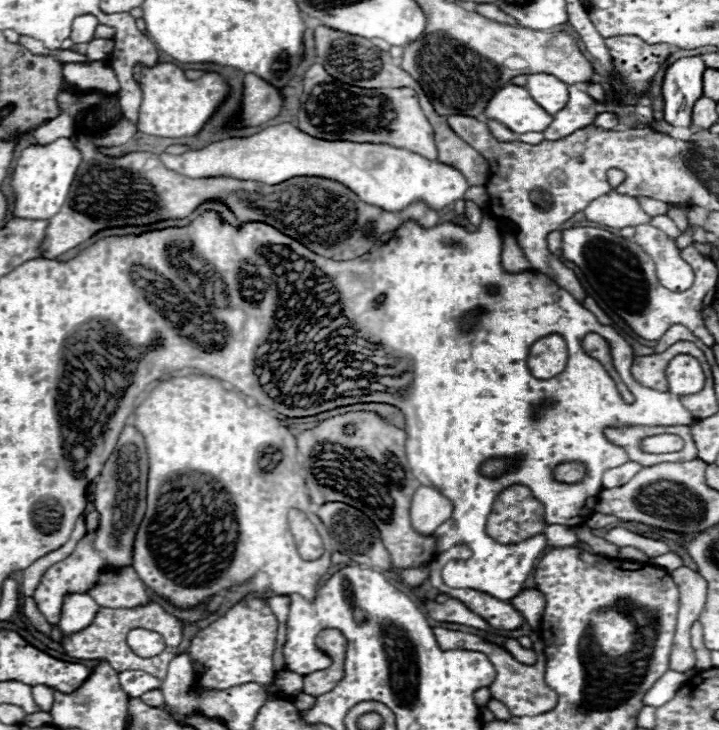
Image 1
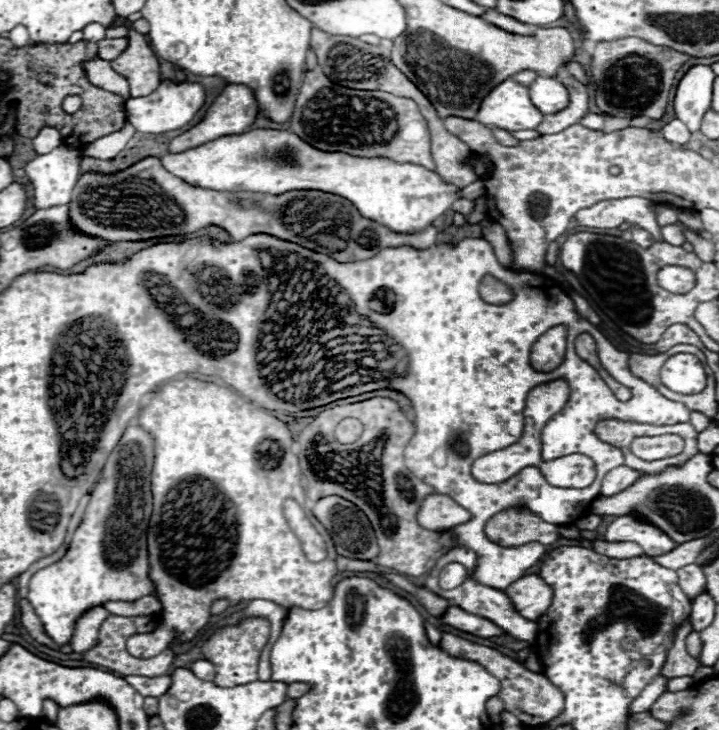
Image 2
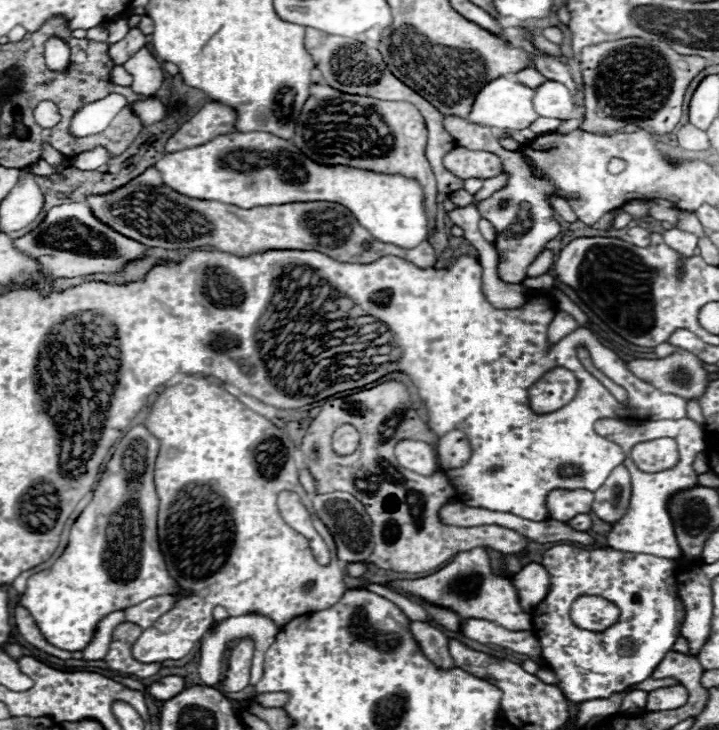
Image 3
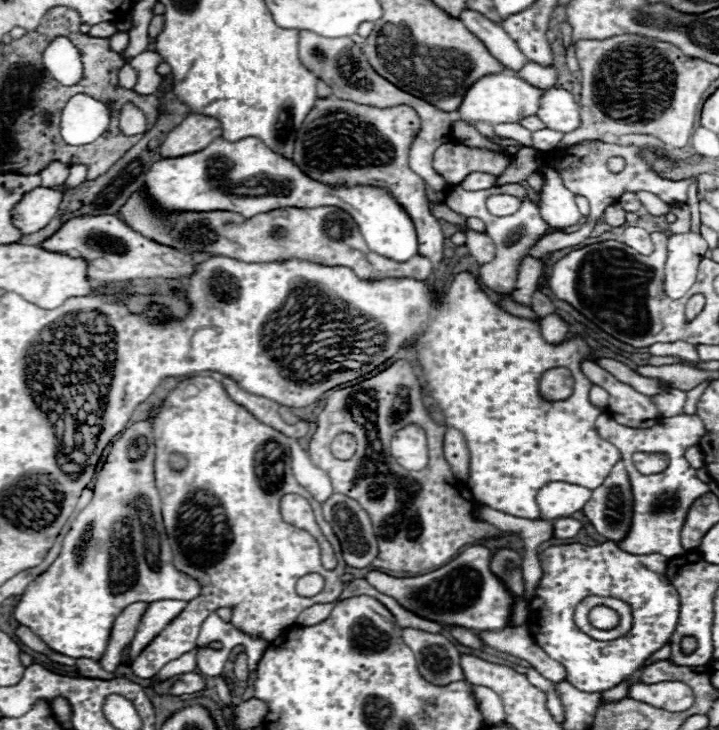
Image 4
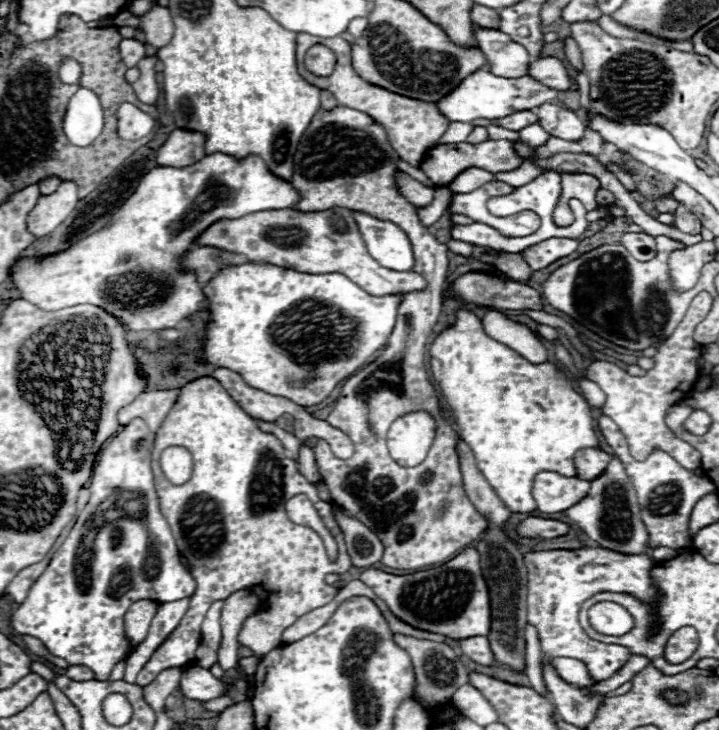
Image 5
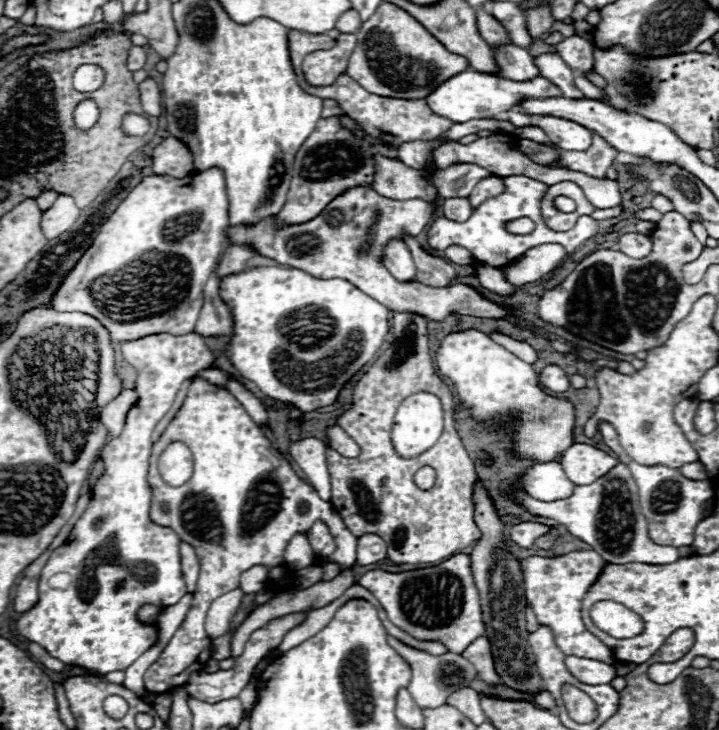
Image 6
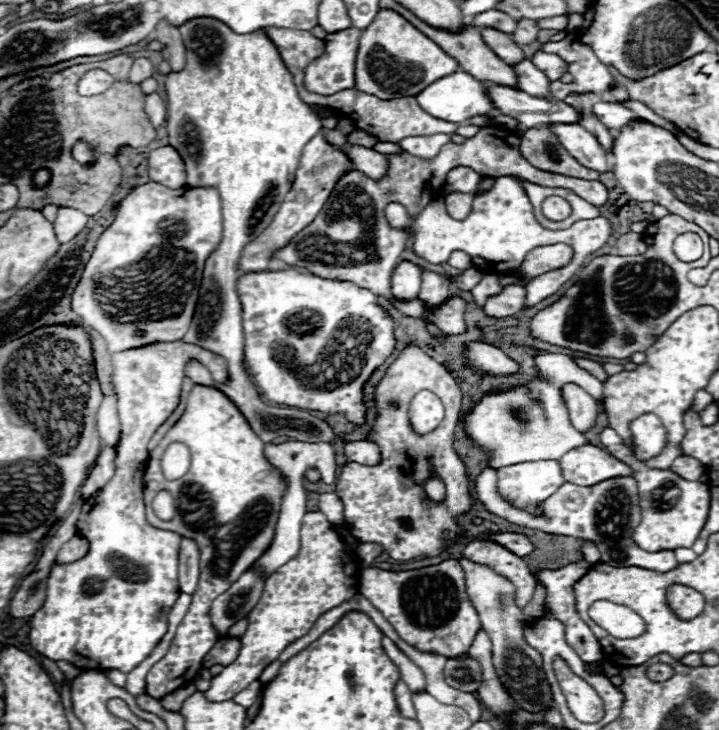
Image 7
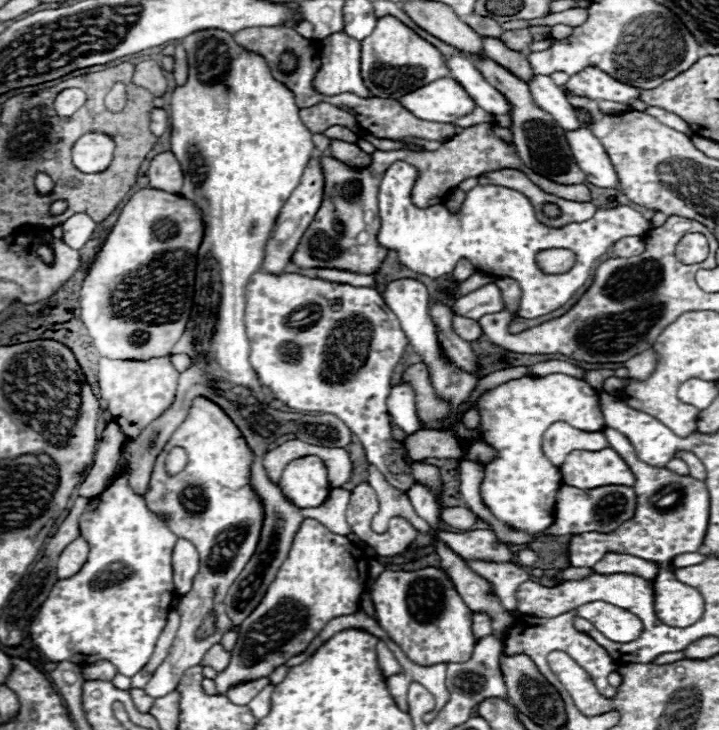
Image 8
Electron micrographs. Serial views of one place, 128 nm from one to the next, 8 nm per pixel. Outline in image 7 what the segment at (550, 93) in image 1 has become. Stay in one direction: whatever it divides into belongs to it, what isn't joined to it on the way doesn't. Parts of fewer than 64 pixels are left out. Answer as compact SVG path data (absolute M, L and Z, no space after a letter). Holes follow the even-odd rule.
M552 124L552 132L556 132L560 144L568 150L570 156L574 156L582 166L606 172L608 156L598 144L598 140L580 124Z

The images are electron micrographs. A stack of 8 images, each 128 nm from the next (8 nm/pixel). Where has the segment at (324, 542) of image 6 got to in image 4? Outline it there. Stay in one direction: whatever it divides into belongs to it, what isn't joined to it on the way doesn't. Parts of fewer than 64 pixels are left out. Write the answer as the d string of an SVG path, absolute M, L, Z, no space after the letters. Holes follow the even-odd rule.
M288 494L280 500L280 508L282 508L282 518L288 524L308 530L312 536L316 536L316 540L326 540L314 520L314 512L310 510L310 504L306 498L302 498L298 494Z

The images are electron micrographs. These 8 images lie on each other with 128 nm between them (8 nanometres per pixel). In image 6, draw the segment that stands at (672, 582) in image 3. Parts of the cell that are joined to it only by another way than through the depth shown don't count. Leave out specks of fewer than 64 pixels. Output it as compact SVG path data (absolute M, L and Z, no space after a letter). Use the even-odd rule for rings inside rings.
M578 550L578 552L570 552L556 558L530 556L522 560L526 600L532 606L538 618L538 624L552 628L556 646L566 656L578 656L578 658L588 658L588 660L600 660L604 664L616 664L612 648L608 648L594 634L590 634L584 628L582 618L580 618L582 600L588 588L600 578L606 564L608 562L596 550Z

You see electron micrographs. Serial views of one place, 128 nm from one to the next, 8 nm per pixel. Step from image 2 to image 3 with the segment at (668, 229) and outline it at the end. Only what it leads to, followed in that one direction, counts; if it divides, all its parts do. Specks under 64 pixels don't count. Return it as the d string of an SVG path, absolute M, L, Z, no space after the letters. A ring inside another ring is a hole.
M678 228L664 230L664 232L662 232L662 238L664 238L664 242L666 242L672 250L680 252L682 256L692 256L694 250L696 250L696 246L698 246L698 236L696 236L696 234L684 232L684 230L678 230Z

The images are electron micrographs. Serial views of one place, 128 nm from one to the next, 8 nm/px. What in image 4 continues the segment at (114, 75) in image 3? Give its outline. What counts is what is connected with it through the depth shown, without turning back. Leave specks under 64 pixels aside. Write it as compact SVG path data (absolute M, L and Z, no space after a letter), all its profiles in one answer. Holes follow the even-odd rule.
M128 62L124 64L124 68L120 68L118 78L120 78L120 84L124 88L134 88L134 84L136 84L136 72L134 72L134 68Z

